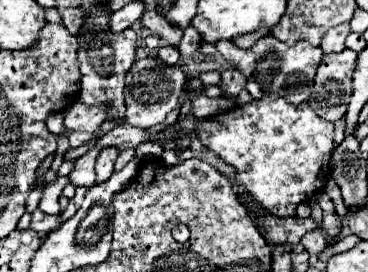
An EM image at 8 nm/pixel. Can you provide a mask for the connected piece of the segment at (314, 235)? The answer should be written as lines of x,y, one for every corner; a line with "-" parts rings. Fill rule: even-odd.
320,227
308,231
308,235
304,235
304,239
302,239
300,243
304,245
304,249
306,249
308,253
314,253
314,255
318,255
320,251
326,249
326,243
324,243
324,237
322,237
322,233
320,233

